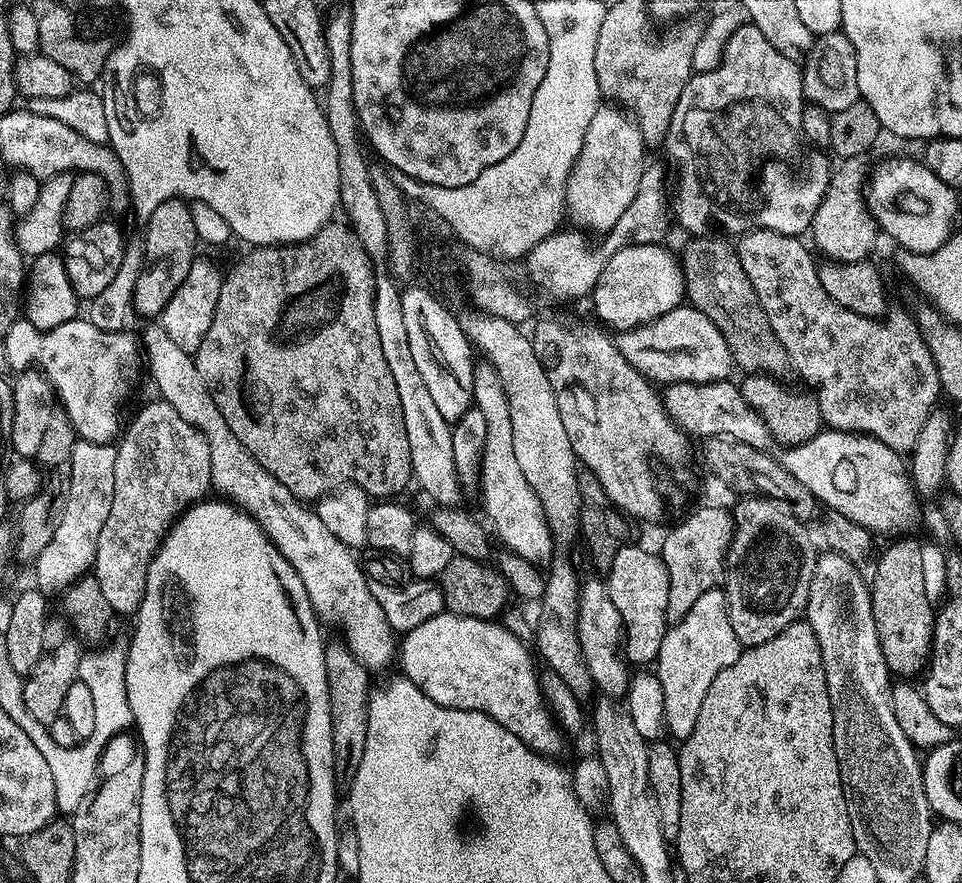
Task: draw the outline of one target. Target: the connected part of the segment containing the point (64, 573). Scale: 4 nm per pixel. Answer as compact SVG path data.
M77 439L70 454L70 490L66 498L66 506L60 515L58 526L54 526L54 538L38 554L34 561L36 568L35 587L45 594L51 592L63 593L71 589L72 585L81 576L89 575L90 569L96 562L96 543L98 534L102 534L102 525L106 523L106 514L110 514L110 502L114 502L114 458L116 457L116 444L109 442L99 444L89 440Z

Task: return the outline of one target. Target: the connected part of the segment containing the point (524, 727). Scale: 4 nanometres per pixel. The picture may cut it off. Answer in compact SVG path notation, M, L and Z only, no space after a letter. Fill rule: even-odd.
M445 610L430 618L430 622L422 622L422 626L403 633L398 644L398 664L400 660L404 667L401 668L403 675L434 702L444 708L486 714L526 741L541 756L552 758L557 755L555 752L563 750L565 737L545 704L540 692L538 668L532 665L532 656L528 652L531 651L525 644L508 632L500 622L456 616Z

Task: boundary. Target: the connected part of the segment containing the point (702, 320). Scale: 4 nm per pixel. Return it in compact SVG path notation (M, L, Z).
M691 306L675 308L648 324L640 324L631 332L623 333L619 345L626 362L660 386L709 384L715 380L728 380L734 372L726 338L722 338L718 326L714 326L706 314Z

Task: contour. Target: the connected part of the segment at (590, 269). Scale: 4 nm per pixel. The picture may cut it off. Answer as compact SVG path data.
M645 163L642 182L638 182L638 194L634 194L634 202L626 206L622 218L614 222L614 226L603 233L601 244L591 244L585 233L551 232L538 246L534 246L523 257L522 265L528 271L528 276L544 292L552 296L584 296L587 297L595 288L606 262L618 250L631 244L659 244L668 232L670 224L670 204L664 200L664 168L660 164Z

